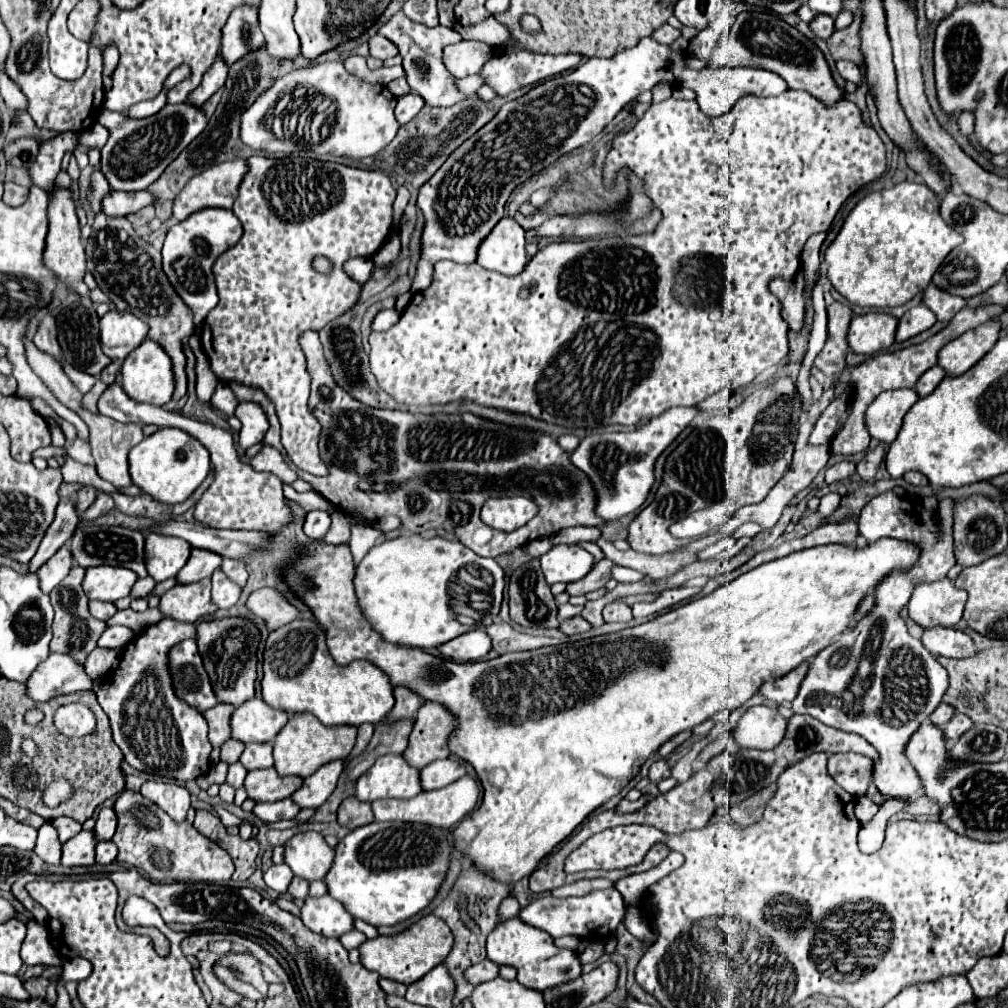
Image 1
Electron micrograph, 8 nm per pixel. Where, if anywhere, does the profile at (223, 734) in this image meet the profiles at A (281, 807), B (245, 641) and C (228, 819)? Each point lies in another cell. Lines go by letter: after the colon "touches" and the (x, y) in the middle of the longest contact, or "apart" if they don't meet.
A: apart
B: touches (227, 703)
C: apart

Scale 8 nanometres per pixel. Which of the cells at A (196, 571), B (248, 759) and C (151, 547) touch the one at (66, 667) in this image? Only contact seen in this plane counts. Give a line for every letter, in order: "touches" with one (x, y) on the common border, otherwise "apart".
A: apart
B: apart
C: apart

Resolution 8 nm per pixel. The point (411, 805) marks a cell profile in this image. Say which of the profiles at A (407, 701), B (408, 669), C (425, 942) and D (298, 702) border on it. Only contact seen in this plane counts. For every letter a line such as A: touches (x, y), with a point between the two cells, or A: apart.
A: apart
B: touches (464, 818)
C: apart
D: apart

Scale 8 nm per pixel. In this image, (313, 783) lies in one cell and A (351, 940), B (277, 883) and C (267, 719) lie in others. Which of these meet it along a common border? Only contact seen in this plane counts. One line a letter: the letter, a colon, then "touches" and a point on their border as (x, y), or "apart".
A: apart
B: apart
C: apart

